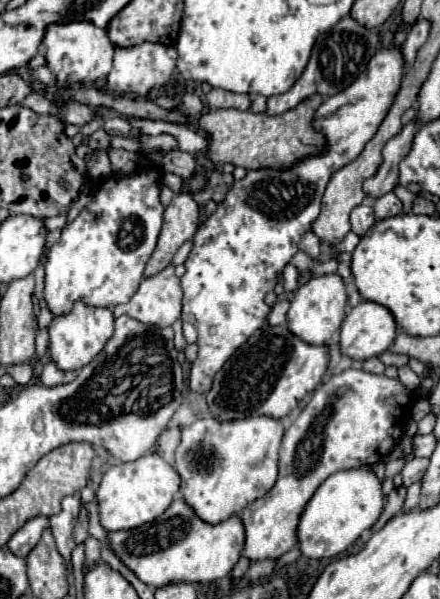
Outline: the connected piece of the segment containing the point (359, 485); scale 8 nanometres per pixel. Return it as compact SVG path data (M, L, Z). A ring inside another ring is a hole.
M346 468L346 470L338 470L336 474L328 476L320 488L316 490L316 494L310 498L310 502L306 504L302 516L300 516L300 524L298 524L298 546L302 550L302 554L306 558L332 558L336 554L342 554L348 546L352 546L360 534L368 528L372 528L376 524L376 520L380 518L384 508L384 492L382 492L382 480L372 472L372 468Z

